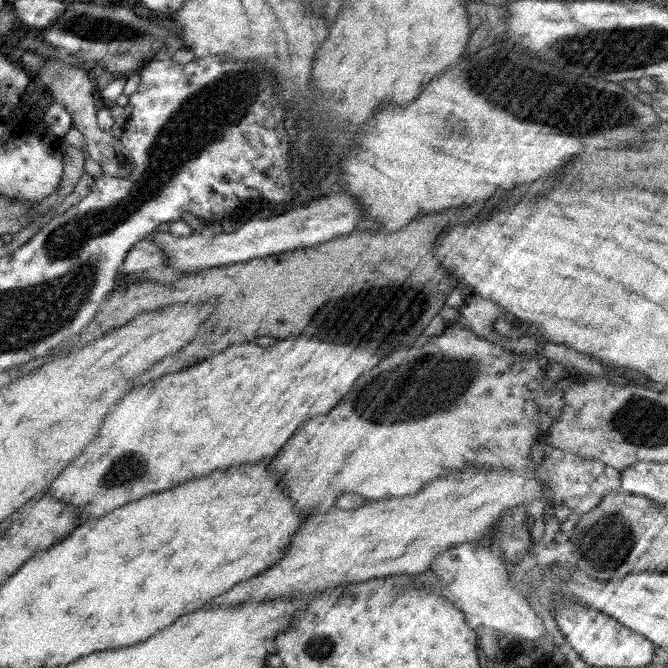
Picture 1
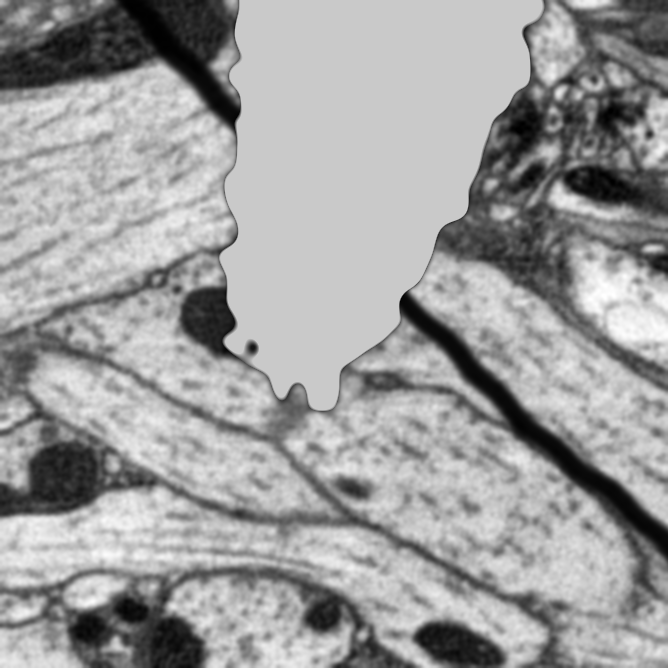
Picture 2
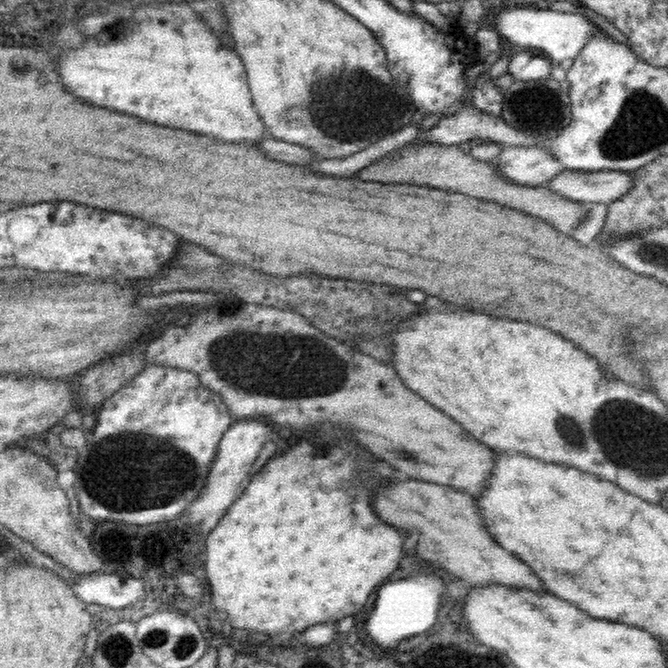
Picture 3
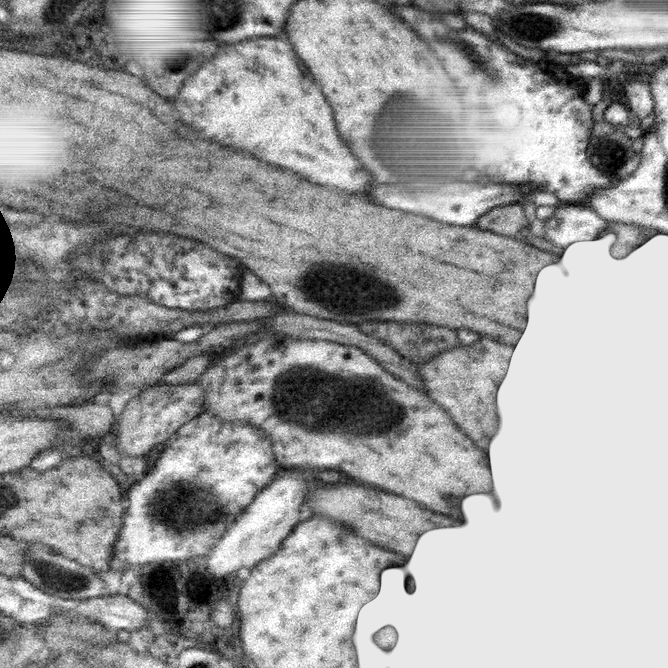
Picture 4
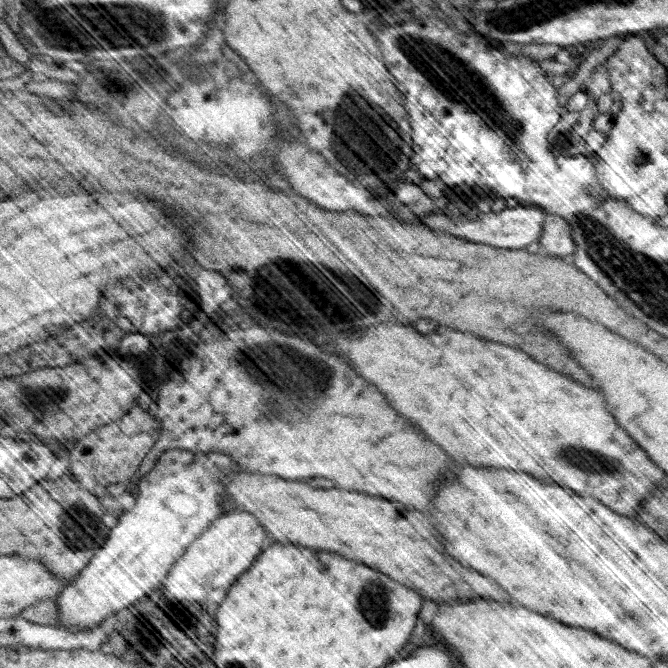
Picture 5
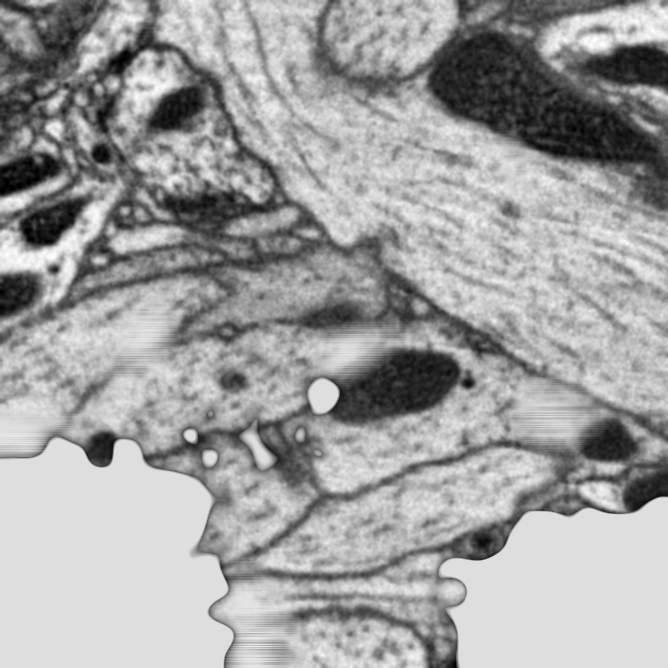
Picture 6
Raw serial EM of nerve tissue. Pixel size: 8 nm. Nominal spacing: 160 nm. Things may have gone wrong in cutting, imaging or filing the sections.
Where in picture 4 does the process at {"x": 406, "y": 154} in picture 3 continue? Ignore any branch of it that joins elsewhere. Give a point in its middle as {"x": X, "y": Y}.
{"x": 510, "y": 220}

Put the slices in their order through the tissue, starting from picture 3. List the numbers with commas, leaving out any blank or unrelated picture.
3, 4, 5, 1, 6, 2

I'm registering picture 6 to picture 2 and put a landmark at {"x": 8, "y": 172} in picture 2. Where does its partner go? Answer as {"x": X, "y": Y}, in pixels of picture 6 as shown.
{"x": 650, "y": 260}

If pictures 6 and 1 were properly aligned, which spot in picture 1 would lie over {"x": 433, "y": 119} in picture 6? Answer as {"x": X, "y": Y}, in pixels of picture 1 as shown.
{"x": 455, "y": 113}

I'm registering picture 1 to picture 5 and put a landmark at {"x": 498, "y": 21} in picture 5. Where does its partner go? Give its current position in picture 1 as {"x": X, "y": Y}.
{"x": 184, "y": 44}

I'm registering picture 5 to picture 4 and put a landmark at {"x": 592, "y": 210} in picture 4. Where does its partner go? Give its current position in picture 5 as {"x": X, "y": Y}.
{"x": 550, "y": 203}

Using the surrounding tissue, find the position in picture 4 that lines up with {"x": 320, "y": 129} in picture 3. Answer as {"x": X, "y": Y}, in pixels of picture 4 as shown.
{"x": 394, "y": 170}

